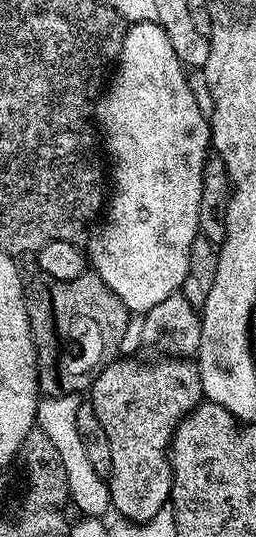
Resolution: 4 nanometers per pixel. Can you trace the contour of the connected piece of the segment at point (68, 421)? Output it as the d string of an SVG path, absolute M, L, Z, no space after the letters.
M59 393L56 396L43 397L38 403L36 424L39 431L46 434L51 439L52 446L59 451L73 507L75 504L81 515L100 518L111 507L110 488L109 483L92 468L85 449L82 447L82 440L80 440L76 427L80 404L81 399L75 393Z

